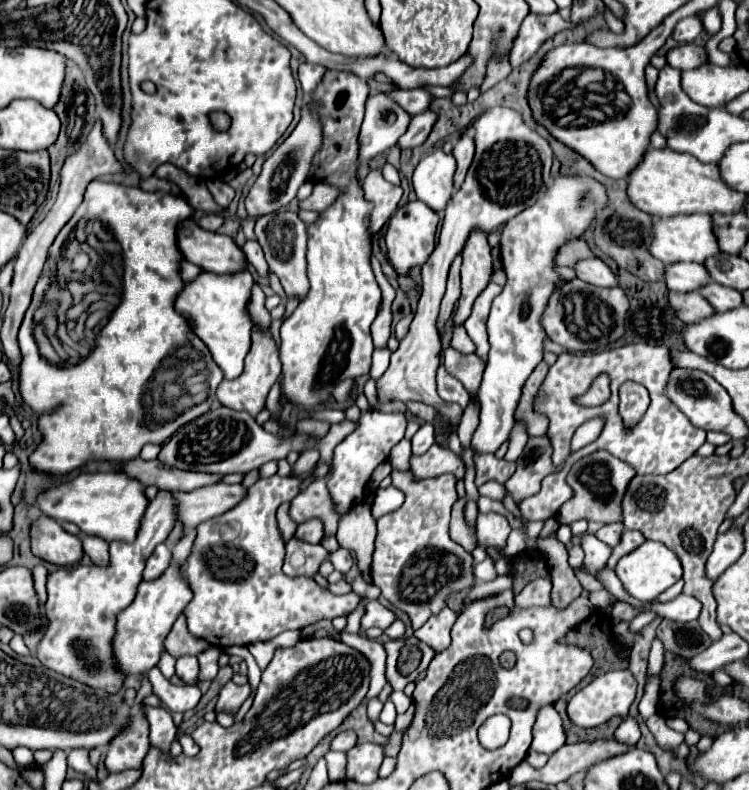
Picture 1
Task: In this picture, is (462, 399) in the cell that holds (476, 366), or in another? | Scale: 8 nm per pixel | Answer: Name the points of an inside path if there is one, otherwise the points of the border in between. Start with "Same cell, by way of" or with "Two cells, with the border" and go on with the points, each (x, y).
Two cells, with the border (442, 363), (445, 366), (446, 372), (460, 380), (463, 387), (472, 396)

